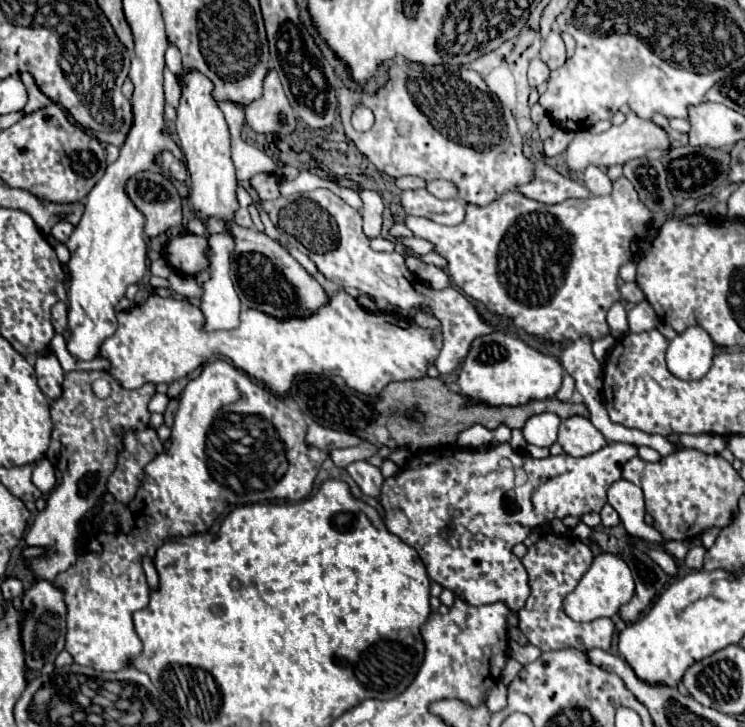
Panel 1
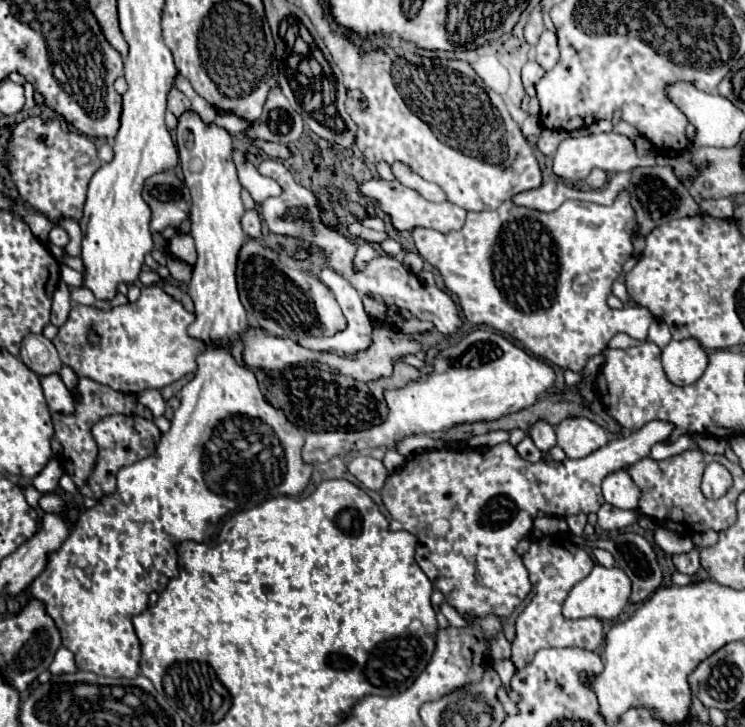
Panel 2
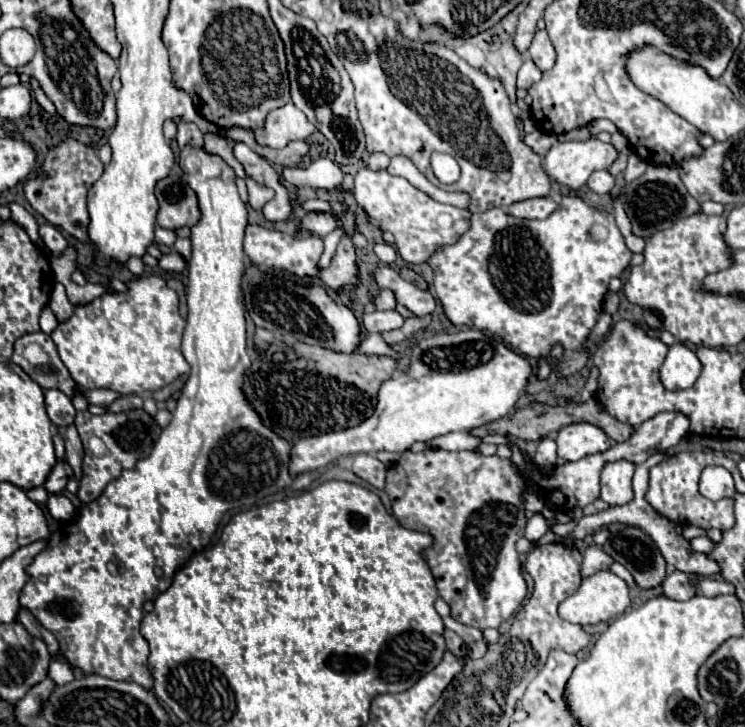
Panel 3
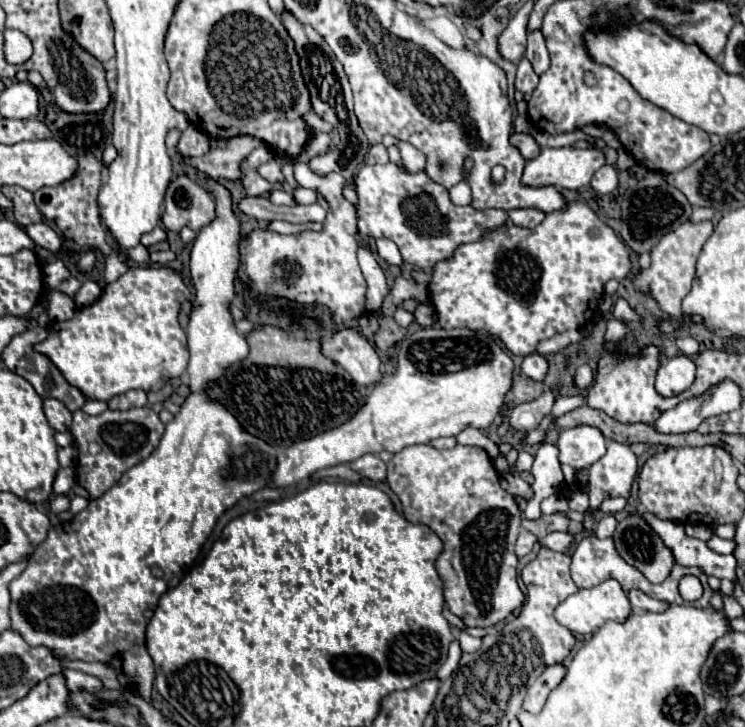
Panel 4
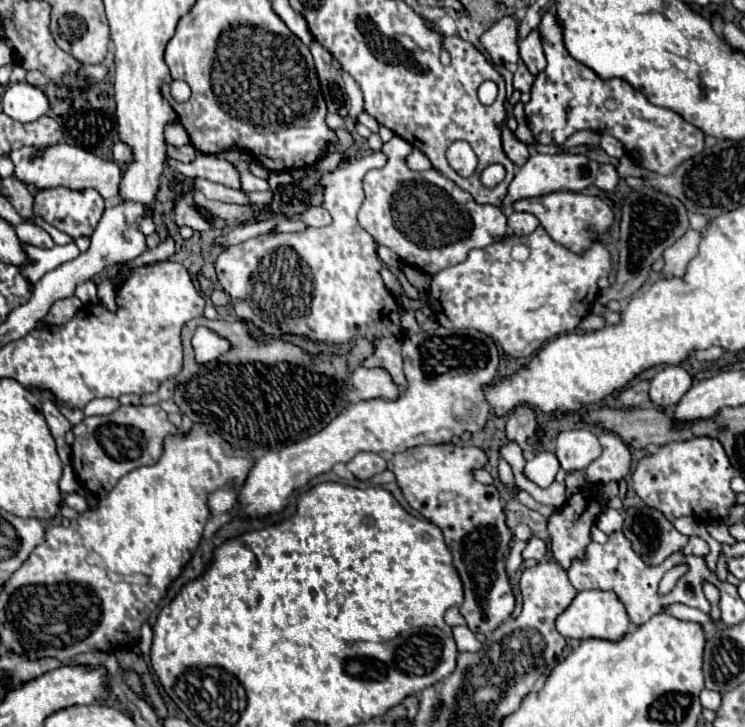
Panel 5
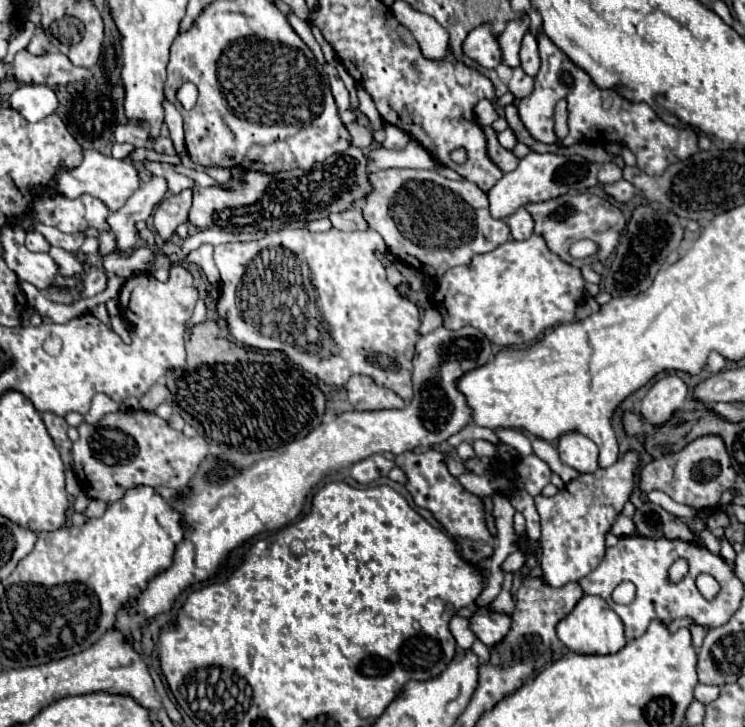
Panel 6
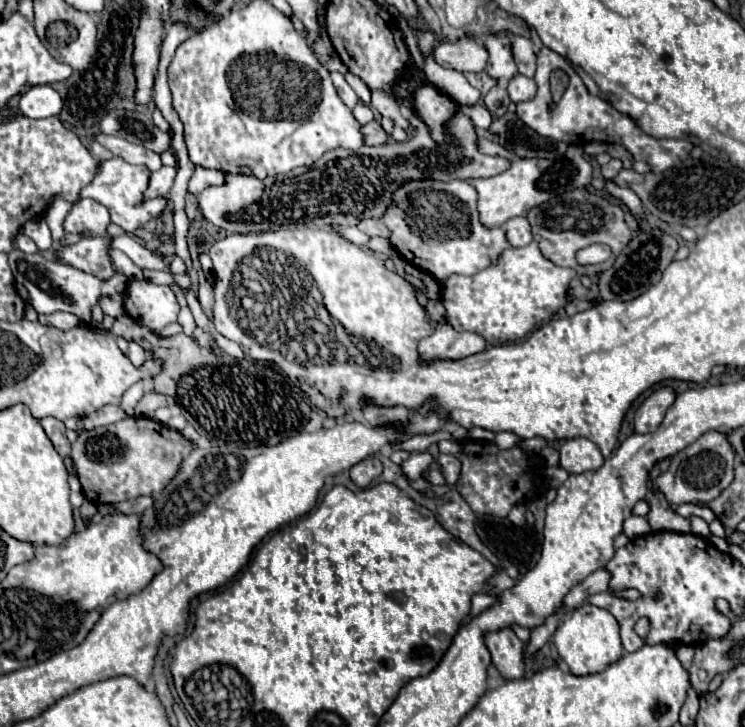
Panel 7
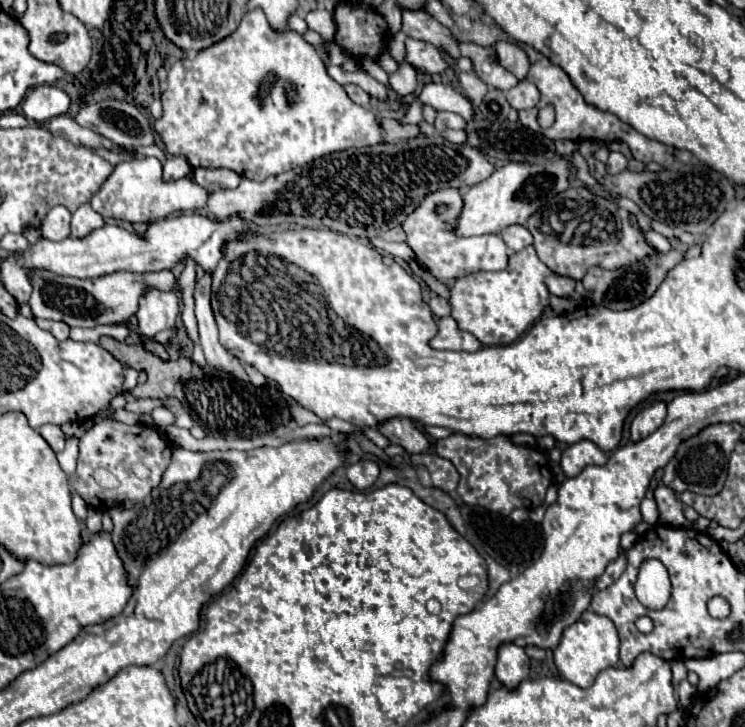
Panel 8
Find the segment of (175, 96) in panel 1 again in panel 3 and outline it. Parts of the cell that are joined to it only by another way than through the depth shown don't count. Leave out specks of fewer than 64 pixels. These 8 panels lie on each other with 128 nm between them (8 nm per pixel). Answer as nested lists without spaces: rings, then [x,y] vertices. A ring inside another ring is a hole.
[[[178,124],[176,142],[180,148],[184,148],[184,146],[202,148],[204,146],[204,134],[198,130],[196,124]]]

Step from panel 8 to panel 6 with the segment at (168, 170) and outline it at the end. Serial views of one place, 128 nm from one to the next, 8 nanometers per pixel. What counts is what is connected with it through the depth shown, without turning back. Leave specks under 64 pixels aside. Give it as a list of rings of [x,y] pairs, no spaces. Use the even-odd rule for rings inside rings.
[[[152,176],[148,182],[144,182],[130,198],[128,202],[118,210],[112,212],[108,218],[110,230],[100,232],[100,254],[108,254],[114,250],[128,250],[136,246],[136,228],[134,224],[138,220],[146,220],[154,206],[166,196],[168,182],[166,178]]]

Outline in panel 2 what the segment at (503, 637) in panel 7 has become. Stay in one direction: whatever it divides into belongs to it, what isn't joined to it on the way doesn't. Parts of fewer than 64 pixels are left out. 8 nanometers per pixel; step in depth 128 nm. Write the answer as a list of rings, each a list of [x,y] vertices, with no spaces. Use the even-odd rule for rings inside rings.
[[[652,420],[640,430],[630,432],[620,438],[610,438],[604,448],[580,458],[564,462],[554,462],[552,458],[530,464],[518,456],[514,446],[508,442],[486,448],[442,448],[412,454],[406,462],[390,472],[382,488],[382,500],[390,512],[390,530],[406,530],[418,538],[416,562],[430,578],[436,590],[440,590],[446,602],[458,610],[458,614],[470,614],[476,618],[498,616],[508,618],[516,606],[530,594],[532,584],[528,580],[528,570],[522,564],[522,558],[516,554],[516,544],[526,538],[532,530],[536,514],[542,510],[550,516],[568,518],[572,514],[590,514],[596,512],[602,502],[600,484],[606,474],[612,474],[624,466],[632,466],[638,460],[650,454],[650,448],[658,442],[664,442],[672,436],[672,424],[664,420]],[[446,520],[448,528],[436,530],[434,524]]]

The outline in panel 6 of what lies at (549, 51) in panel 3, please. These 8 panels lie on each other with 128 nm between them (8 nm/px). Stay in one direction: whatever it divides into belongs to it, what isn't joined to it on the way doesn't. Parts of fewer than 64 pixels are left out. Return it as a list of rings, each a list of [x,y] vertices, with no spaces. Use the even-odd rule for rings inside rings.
[[[526,32],[524,40],[522,40],[522,48],[520,48],[520,66],[528,76],[536,76],[536,72],[540,70],[540,56],[538,56],[538,42],[536,38]]]

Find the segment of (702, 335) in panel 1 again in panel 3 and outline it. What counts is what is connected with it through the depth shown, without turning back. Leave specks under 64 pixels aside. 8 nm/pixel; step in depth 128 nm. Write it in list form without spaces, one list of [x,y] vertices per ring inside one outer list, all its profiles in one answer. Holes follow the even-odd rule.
[[[672,344],[668,356],[660,368],[660,380],[666,390],[690,388],[698,380],[702,372],[702,364],[698,356],[686,348],[684,344]]]

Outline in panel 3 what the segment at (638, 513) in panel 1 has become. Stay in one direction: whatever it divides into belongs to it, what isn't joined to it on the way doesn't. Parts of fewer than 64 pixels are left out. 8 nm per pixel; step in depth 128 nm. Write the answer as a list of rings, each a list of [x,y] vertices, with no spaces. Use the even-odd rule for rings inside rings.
[[[616,460],[606,462],[600,474],[600,486],[602,494],[600,498],[608,502],[610,506],[622,506],[632,500],[632,476],[634,476],[634,464],[628,460]],[[700,536],[700,538],[694,538],[694,540],[690,540],[690,544],[692,544],[692,548],[696,550],[696,552],[704,552],[704,554],[708,554],[708,552],[712,552],[712,548],[716,546],[708,536]]]

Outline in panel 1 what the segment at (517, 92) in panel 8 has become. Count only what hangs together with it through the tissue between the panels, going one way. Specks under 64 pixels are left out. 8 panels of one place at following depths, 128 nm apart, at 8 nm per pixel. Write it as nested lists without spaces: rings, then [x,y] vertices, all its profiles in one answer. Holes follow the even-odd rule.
[[[534,58],[534,60],[530,62],[528,80],[530,80],[530,86],[532,86],[532,88],[538,88],[540,84],[544,84],[544,82],[548,80],[548,74],[550,74],[550,70],[548,70],[548,66],[546,66],[540,58]]]

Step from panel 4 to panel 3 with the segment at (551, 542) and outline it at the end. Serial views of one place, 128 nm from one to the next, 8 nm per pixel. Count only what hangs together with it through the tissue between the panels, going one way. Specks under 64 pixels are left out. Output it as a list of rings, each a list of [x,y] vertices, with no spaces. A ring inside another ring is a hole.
[[[656,452],[656,454],[652,454],[646,462],[642,462],[642,464],[636,466],[636,472],[634,472],[634,500],[632,500],[632,502],[628,502],[628,504],[624,504],[624,506],[614,506],[614,508],[604,510],[604,512],[594,514],[594,516],[582,516],[582,518],[578,520],[574,532],[570,532],[564,542],[566,542],[568,546],[572,546],[574,540],[584,540],[588,534],[592,534],[592,532],[596,532],[596,530],[600,530],[600,528],[606,528],[606,526],[610,526],[610,524],[614,524],[614,522],[624,522],[624,524],[638,526],[638,528],[646,530],[646,532],[652,536],[652,540],[656,542],[656,546],[662,550],[662,556],[666,558],[666,562],[668,562],[670,566],[674,566],[676,570],[682,570],[682,572],[688,572],[688,574],[698,574],[698,576],[704,576],[704,578],[708,578],[708,576],[712,576],[712,574],[720,574],[720,564],[716,564],[716,560],[712,560],[708,554],[696,554],[696,552],[692,552],[690,542],[682,536],[682,526],[672,524],[670,520],[664,520],[664,516],[660,516],[660,514],[644,500],[644,494],[646,494],[646,490],[648,490],[648,470],[650,470],[652,466],[656,466],[662,458],[664,458],[664,454],[662,454],[662,452]]]

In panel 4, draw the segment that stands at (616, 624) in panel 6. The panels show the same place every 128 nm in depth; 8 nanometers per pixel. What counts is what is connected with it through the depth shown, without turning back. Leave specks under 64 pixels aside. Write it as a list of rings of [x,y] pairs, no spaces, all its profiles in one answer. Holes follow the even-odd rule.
[[[606,580],[594,588],[584,588],[578,590],[576,594],[568,596],[558,608],[556,608],[556,620],[558,624],[566,626],[572,634],[592,634],[596,628],[600,628],[608,620],[626,620],[632,612],[630,600],[622,586],[616,580]]]

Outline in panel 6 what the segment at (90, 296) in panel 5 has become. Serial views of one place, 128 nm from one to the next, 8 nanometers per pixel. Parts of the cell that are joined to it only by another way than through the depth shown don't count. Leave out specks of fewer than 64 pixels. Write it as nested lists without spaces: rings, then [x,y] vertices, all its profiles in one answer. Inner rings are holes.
[[[90,266],[84,275],[84,284],[80,293],[81,298],[84,298],[84,294],[94,296],[98,292],[104,292],[106,290],[106,282],[108,282],[106,272],[102,268],[98,268],[98,266]]]

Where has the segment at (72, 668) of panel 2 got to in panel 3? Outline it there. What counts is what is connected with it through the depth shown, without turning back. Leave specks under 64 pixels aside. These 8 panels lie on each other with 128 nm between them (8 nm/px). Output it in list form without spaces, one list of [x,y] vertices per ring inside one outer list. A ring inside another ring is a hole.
[[[52,660],[50,664],[50,674],[48,674],[58,686],[60,684],[68,684],[74,680],[74,672],[72,672],[72,666],[70,664],[62,664],[62,662],[56,662]]]

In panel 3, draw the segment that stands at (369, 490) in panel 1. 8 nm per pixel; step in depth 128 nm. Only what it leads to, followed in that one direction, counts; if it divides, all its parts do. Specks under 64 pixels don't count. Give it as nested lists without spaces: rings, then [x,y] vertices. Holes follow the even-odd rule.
[[[356,454],[354,464],[352,464],[352,472],[372,486],[384,488],[386,466],[380,460],[376,460],[372,454]]]

